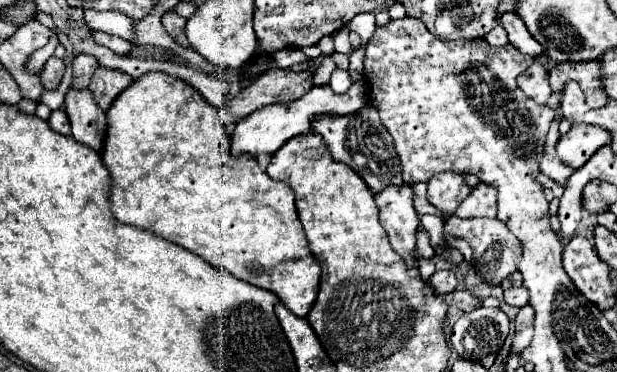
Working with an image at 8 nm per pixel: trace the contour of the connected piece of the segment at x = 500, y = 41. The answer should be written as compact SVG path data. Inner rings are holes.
M498 25L498 27L492 29L488 35L484 35L484 39L486 39L490 45L506 45L506 43L508 43L508 37L506 37L502 25Z

